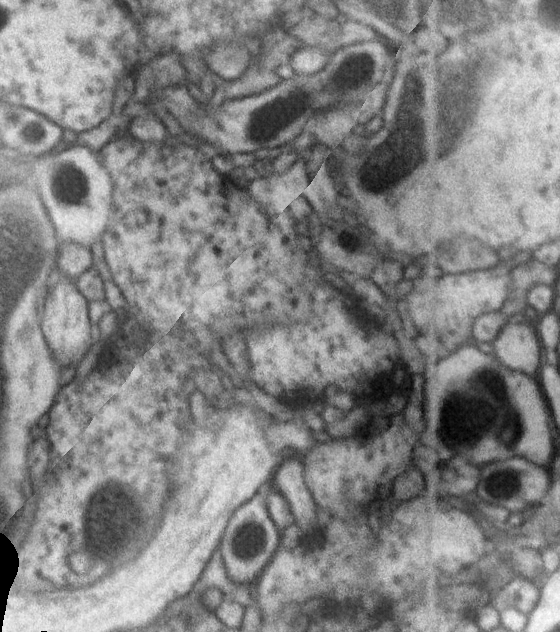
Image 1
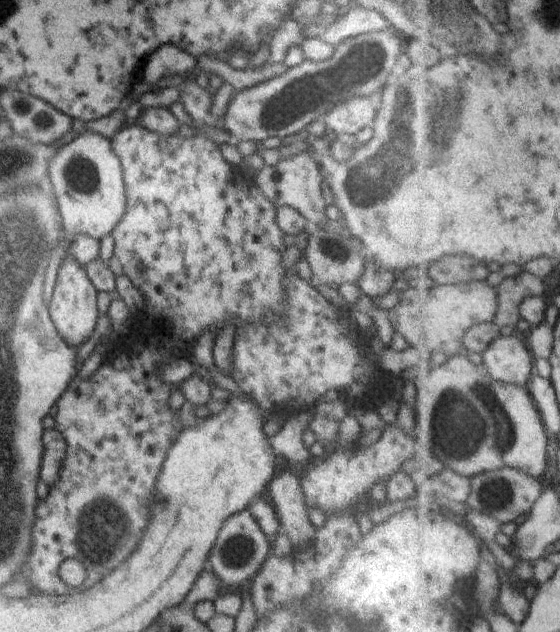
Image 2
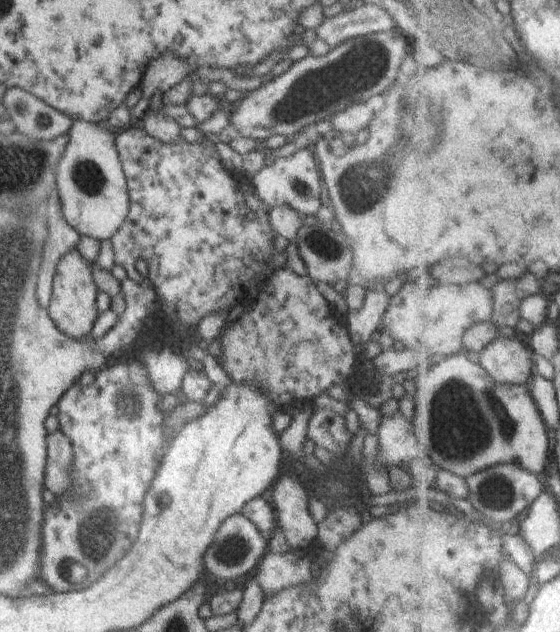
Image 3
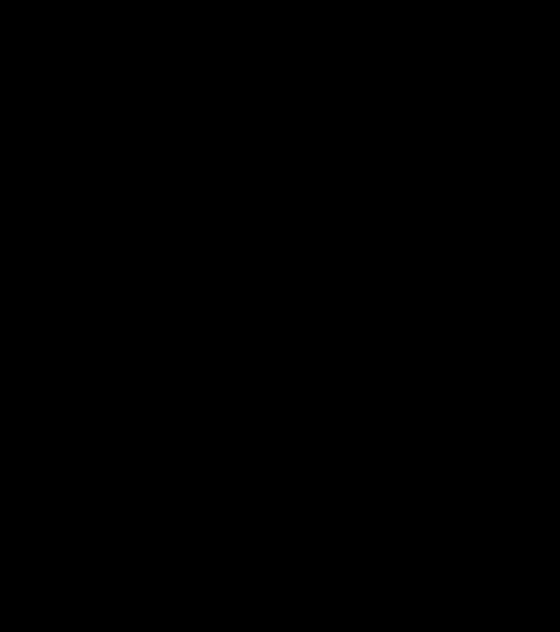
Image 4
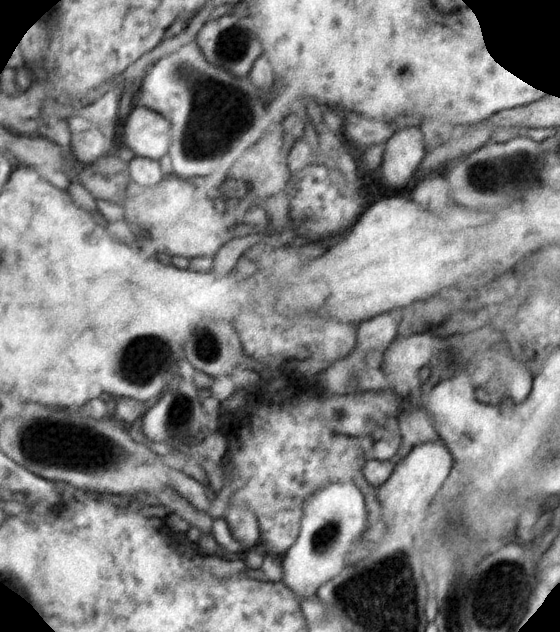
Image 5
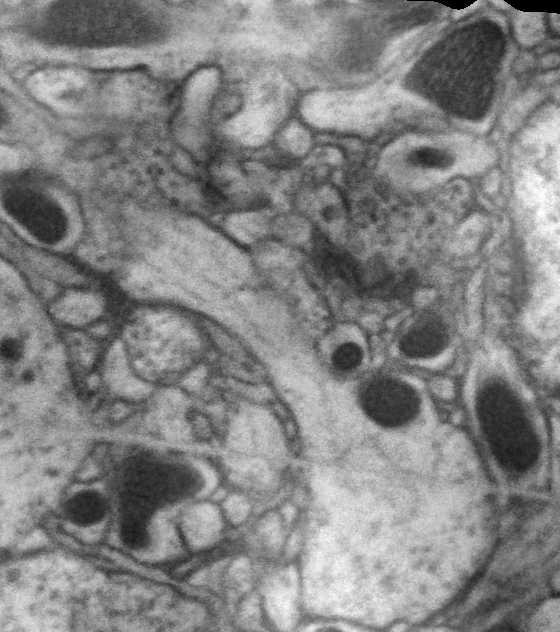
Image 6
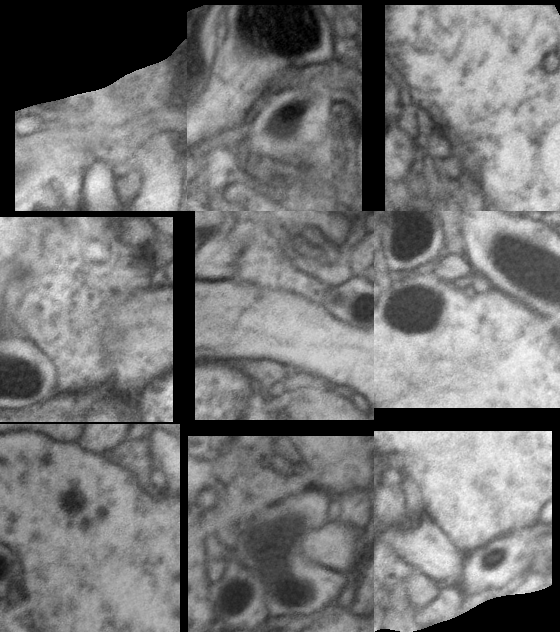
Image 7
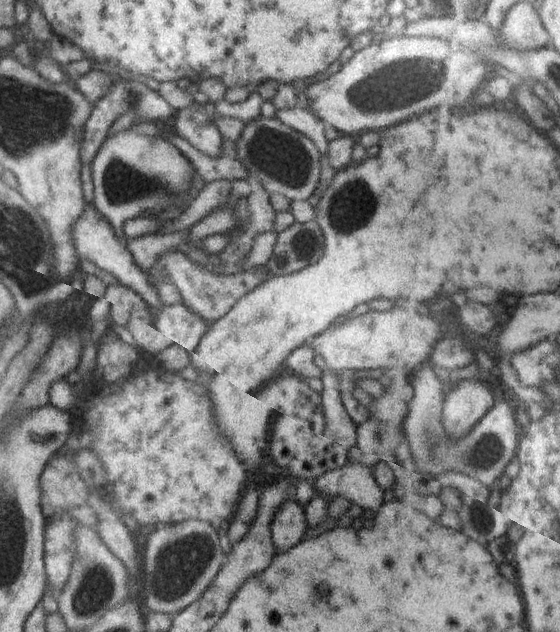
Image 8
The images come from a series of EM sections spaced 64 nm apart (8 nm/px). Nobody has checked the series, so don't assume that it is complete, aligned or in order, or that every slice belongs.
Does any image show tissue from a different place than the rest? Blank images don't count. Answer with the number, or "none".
none

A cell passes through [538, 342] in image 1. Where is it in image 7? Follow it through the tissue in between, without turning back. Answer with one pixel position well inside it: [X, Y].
[332, 547]

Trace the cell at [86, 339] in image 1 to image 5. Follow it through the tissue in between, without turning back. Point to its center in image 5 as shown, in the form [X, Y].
[380, 599]

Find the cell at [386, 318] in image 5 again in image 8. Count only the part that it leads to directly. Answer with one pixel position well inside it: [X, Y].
[181, 331]

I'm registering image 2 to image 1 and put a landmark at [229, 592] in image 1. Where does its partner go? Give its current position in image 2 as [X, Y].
[220, 603]

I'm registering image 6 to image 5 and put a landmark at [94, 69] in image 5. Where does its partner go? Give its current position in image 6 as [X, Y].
[180, 609]

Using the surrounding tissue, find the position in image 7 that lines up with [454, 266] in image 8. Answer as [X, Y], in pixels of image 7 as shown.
[418, 450]

